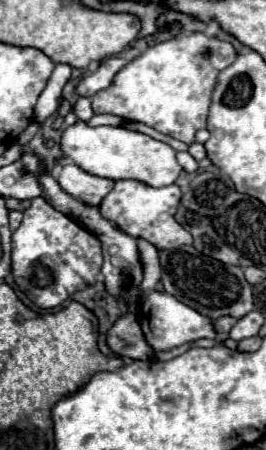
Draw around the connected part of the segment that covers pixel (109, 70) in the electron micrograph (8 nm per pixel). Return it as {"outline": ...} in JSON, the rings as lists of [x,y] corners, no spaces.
{"outline":[[[109,57],[101,63],[101,67],[89,75],[85,75],[77,85],[75,85],[75,95],[77,97],[91,97],[97,91],[103,91],[105,87],[109,87],[109,83],[113,81],[113,75],[125,65],[125,59],[119,57]]]}

